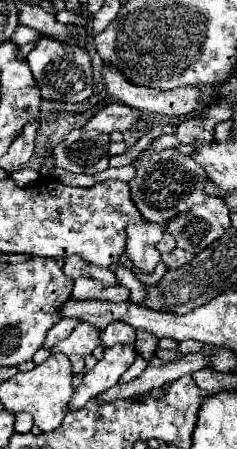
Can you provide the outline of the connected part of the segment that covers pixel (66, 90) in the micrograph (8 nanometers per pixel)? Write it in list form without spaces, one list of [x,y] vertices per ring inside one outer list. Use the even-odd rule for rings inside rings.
[[[42,36],[28,54],[28,64],[34,80],[42,92],[42,100],[76,104],[92,96],[92,60],[90,54],[78,46],[58,42],[50,36]]]

